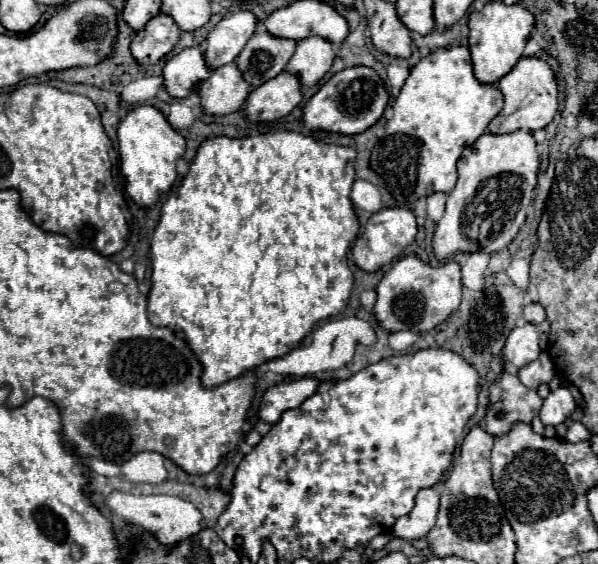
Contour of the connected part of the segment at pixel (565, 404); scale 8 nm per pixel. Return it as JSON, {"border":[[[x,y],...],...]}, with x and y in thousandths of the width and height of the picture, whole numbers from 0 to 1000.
{"border":[[[943,684],[933,691],[923,691],[916,706],[910,709],[910,720],[903,727],[903,745],[910,755],[933,755],[946,748],[946,741],[963,727],[963,709],[957,695]]]}

